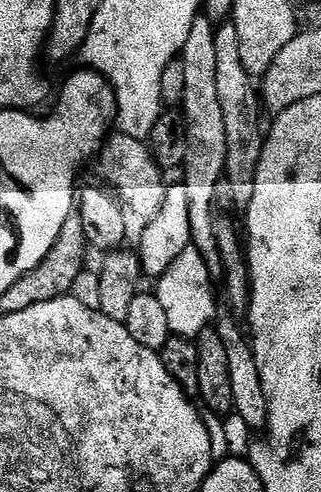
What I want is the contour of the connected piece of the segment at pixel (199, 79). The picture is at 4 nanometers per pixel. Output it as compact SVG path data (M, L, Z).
M197 16L190 24L190 36L180 50L178 61L186 68L186 92L182 103L186 128L186 160L182 167L182 184L190 196L190 232L195 253L206 259L209 266L220 265L218 241L215 240L216 189L221 189L226 164L226 124L222 117L222 104L218 101L218 55L214 40L217 23Z

